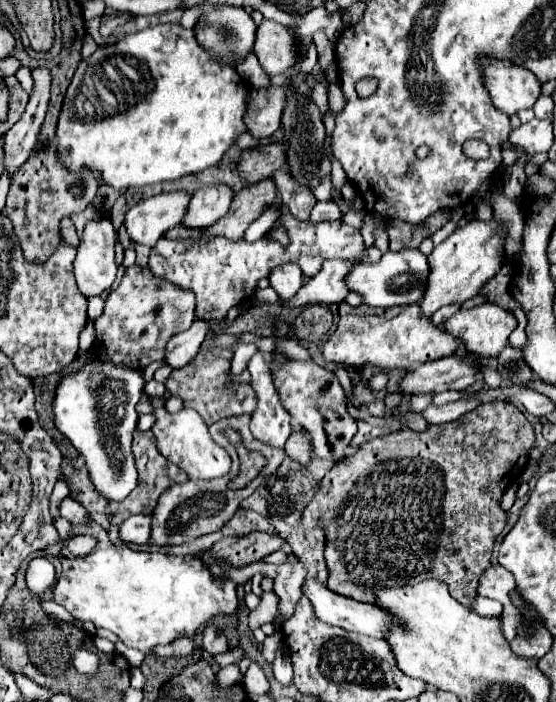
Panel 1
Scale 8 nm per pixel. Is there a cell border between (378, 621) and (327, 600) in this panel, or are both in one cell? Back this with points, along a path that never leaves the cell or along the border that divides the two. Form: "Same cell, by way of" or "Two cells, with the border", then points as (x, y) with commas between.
Same cell, by way of (336, 609)

